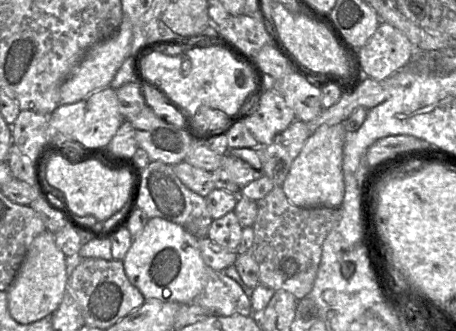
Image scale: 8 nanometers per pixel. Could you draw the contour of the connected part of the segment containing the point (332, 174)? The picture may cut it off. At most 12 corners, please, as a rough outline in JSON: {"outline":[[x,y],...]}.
{"outline":[[322,125],[281,187],[301,208],[340,207],[346,130]]}

